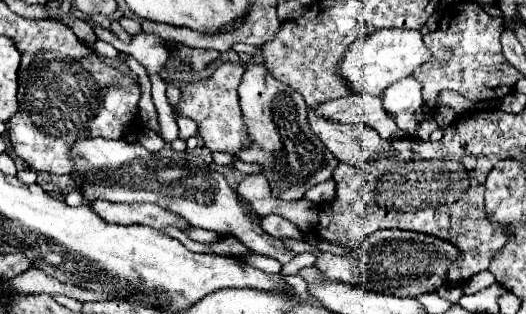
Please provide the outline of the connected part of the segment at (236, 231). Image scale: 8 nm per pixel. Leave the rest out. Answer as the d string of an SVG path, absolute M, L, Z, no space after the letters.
M84 138L76 140L70 150L70 158L74 160L72 180L74 186L82 190L86 202L108 200L128 204L156 204L164 210L180 214L196 228L212 230L222 236L234 236L252 252L274 258L280 264L286 264L296 256L290 248L284 246L284 242L268 236L260 228L260 220L252 218L252 206L228 186L220 172L214 172L198 156L196 160L188 160L186 152L178 154L180 172L176 172L176 152L170 144L164 144L160 152L150 154L150 160L120 160L120 140L116 142L106 138Z

